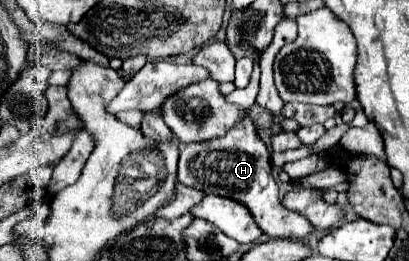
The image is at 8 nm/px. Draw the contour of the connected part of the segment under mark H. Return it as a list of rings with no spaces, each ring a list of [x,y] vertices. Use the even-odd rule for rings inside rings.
[[[255,63],[251,83],[245,89],[235,89],[233,93],[227,95],[227,103],[237,105],[243,109],[243,121],[239,125],[233,125],[223,137],[215,137],[211,141],[201,141],[201,143],[191,143],[181,147],[181,157],[179,157],[179,169],[177,169],[177,181],[195,187],[203,193],[215,193],[221,197],[229,197],[233,201],[239,201],[249,209],[249,213],[255,217],[255,223],[263,233],[269,237],[305,237],[313,231],[309,221],[301,217],[299,213],[287,211],[281,201],[279,201],[279,189],[277,183],[271,175],[271,163],[269,163],[269,149],[257,135],[253,121],[247,117],[249,107],[255,103],[259,91],[259,65]]]

